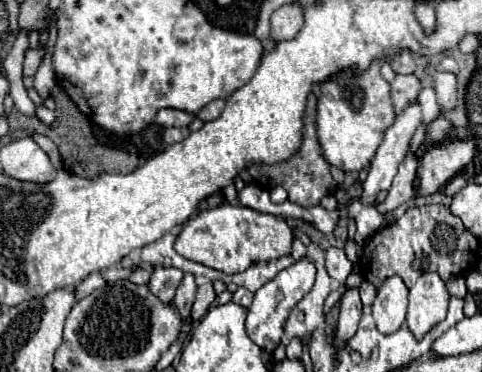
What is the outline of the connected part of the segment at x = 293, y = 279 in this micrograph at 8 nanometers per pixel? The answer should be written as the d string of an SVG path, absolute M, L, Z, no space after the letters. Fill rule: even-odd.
M300 258L298 262L284 268L280 274L276 274L274 280L264 284L254 294L254 302L248 308L246 332L260 348L272 352L278 346L278 342L280 342L280 338L284 334L284 328L282 328L284 320L288 318L290 310L304 298L304 294L308 294L312 290L314 280L316 280L316 266L312 266L312 262L308 262L308 258Z

